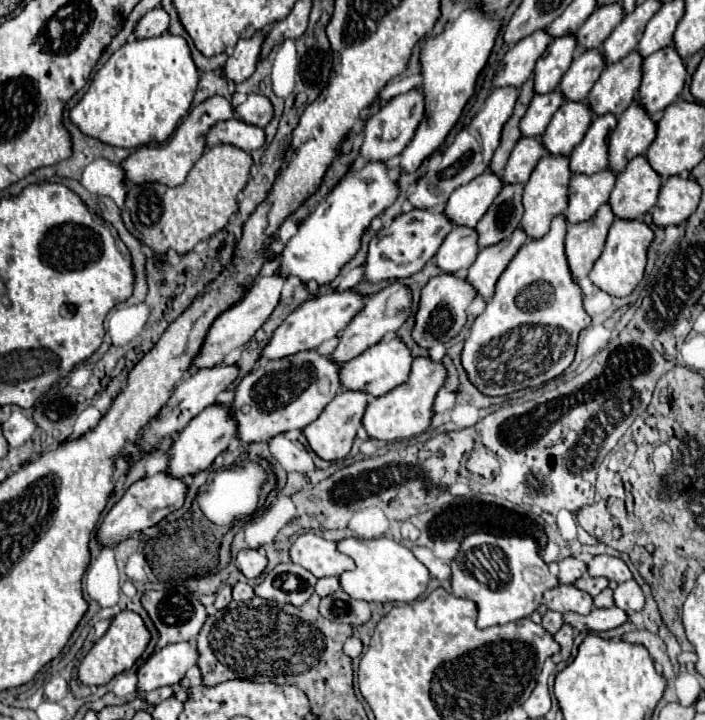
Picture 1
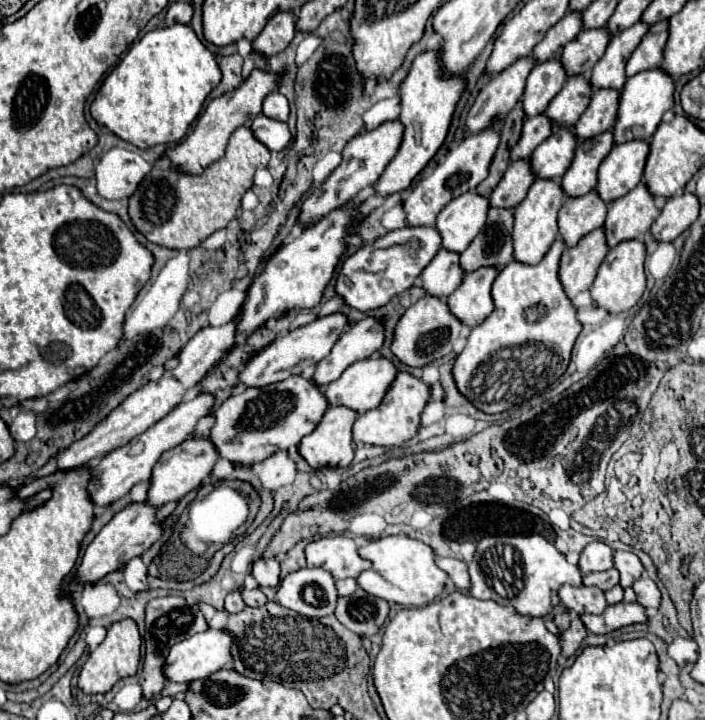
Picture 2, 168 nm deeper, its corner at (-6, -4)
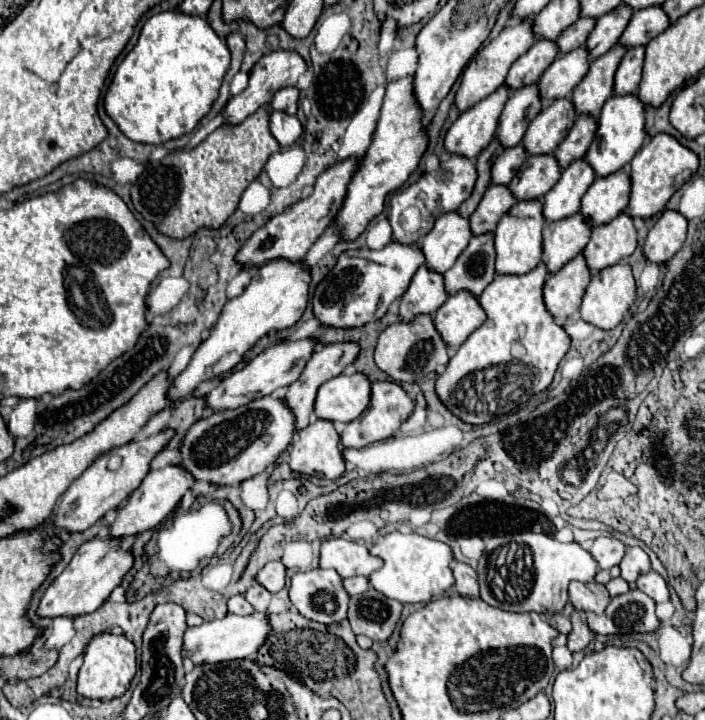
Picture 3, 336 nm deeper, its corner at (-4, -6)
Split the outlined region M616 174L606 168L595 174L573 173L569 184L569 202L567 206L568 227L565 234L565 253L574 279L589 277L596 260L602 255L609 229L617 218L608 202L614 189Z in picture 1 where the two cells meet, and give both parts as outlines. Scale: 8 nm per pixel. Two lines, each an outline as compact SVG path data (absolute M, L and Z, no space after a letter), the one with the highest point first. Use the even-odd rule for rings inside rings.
M606 168L595 174L573 173L569 184L569 202L565 216L567 222L576 224L594 216L600 206L610 199L616 174Z
M606 202L589 220L568 224L565 253L577 281L589 277L594 263L602 255L609 229L616 218L609 202Z

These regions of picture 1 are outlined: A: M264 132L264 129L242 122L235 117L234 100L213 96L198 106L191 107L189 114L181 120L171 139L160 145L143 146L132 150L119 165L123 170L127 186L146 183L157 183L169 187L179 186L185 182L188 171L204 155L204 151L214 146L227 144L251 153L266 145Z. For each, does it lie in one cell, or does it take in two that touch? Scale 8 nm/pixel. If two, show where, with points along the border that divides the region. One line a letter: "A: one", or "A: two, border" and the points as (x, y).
A: two, border (234, 117), (218, 121), (207, 131), (204, 139), (205, 150)

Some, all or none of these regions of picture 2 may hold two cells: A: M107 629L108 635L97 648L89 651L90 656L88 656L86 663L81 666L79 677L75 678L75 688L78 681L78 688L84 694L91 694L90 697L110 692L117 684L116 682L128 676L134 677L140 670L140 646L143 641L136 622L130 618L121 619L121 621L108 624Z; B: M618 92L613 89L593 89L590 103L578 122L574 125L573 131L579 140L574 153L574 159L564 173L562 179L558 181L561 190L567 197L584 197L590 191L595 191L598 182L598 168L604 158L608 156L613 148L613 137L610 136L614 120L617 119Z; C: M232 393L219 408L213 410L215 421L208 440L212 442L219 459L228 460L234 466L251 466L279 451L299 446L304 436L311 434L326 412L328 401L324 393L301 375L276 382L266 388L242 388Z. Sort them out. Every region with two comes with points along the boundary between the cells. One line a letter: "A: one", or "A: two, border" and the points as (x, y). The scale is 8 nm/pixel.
A: one
B: two, border (609, 132), (606, 130), (597, 136), (579, 141)
C: one

